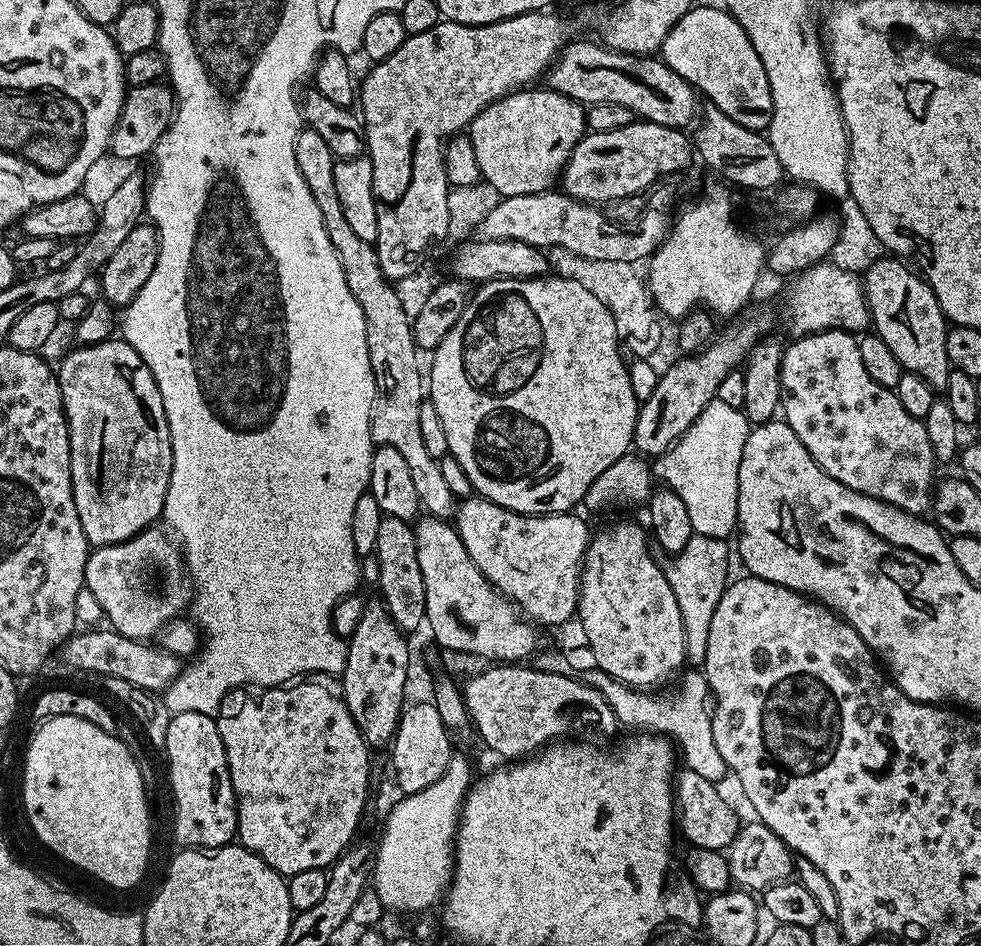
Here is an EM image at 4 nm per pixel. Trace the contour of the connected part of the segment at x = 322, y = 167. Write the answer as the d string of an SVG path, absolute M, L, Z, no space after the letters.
M301 127L294 142L294 158L298 162L298 170L302 170L302 178L306 178L306 186L310 186L310 194L314 194L314 202L318 202L318 210L322 210L322 222L326 226L326 234L330 234L330 246L334 246L338 262L342 262L346 286L350 286L350 294L354 294L358 306L362 306L362 314L366 318L366 346L376 383L376 401L372 404L373 445L394 446L394 450L398 450L398 454L402 454L404 461L410 465L421 509L427 515L448 520L455 513L458 500L450 494L450 486L446 486L440 462L426 451L422 443L418 410L426 402L426 380L422 372L420 376L420 360L416 357L418 349L412 333L410 312L404 309L399 294L392 289L395 288L393 281L382 274L374 245L366 242L366 238L358 238L346 222L342 201L338 199L338 189L334 186L337 159L332 155L330 146L326 146L318 135L318 130Z

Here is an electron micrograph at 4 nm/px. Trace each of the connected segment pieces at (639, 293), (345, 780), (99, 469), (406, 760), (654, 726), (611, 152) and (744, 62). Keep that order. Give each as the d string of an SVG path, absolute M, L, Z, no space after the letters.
M561 247L547 249L546 255L549 269L555 275L581 283L594 298L607 306L615 320L615 328L623 339L642 340L649 336L658 314L645 279L641 273L639 276L639 269L635 265L621 261L582 258Z
M296 682L291 686L277 686L275 688L266 688L257 691L257 696L252 696L240 709L237 710L233 716L227 716L227 714L221 714L215 717L216 725L218 726L218 734L222 738L222 746L226 750L226 758L228 759L228 769L230 770L230 778L232 779L232 789L236 795L236 832L238 833L238 840L243 847L248 848L251 852L263 858L268 865L274 869L275 872L280 873L281 876L287 878L298 874L302 870L314 870L315 868L327 869L329 866L336 863L339 860L344 849L349 847L353 843L354 837L352 835L356 832L356 827L360 824L360 815L364 812L364 803L368 800L368 752L370 753L370 746L362 738L362 734L358 730L358 726L354 722L354 718L350 714L350 710L346 706L343 695L331 692L324 684L304 684L308 682Z
M109 338L100 344L73 349L60 368L58 364L58 375L64 412L68 415L74 506L78 506L78 522L82 522L89 545L101 548L126 542L163 517L172 473L172 435L158 382L154 382L154 374L150 374L146 362L124 339Z
M430 700L409 703L403 709L390 751L394 776L403 795L420 792L443 776L452 758L454 746L434 703Z
M595 666L589 668L588 673L583 673L582 679L594 690L598 690L602 694L602 698L606 698L610 710L614 710L617 725L624 727L625 724L626 727L632 728L628 730L639 730L644 734L670 738L682 757L683 767L694 770L694 774L706 778L706 782L719 785L720 779L729 775L722 754L718 754L718 746L714 746L710 693L708 680L703 671L685 671L679 677L680 685L673 690L672 696L656 696L660 694L652 690L631 688L628 684L618 682L600 668Z
M633 122L621 129L605 132L589 131L574 146L568 159L568 165L562 173L563 191L583 204L609 204L612 200L621 200L639 192L647 192L657 183L658 178L668 178L671 172L680 172L688 163L694 160L694 144L687 131L658 126L647 122Z
M694 6L666 34L666 42L662 49L664 63L674 70L674 74L682 74L686 82L690 82L701 97L708 99L713 108L722 110L726 118L734 118L742 126L763 133L770 126L772 117L772 95L770 94L770 78L766 78L766 66L762 66L762 58L758 58L758 50L750 46L750 38L746 30L723 7L700 8Z

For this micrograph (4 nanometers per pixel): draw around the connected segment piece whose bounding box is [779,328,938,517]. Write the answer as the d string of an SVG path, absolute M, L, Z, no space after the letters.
M832 328L828 332L814 332L791 342L792 345L788 344L783 349L781 358L779 407L784 423L794 430L794 434L798 434L802 446L810 450L814 462L818 462L830 478L842 482L842 486L850 486L850 490L878 498L883 504L893 504L911 516L923 517L931 509L934 485L938 480L938 461L930 446L930 434L926 434L923 419L910 415L906 406L898 402L893 389L878 386L878 382L870 378L866 366L862 366L859 339L853 333Z

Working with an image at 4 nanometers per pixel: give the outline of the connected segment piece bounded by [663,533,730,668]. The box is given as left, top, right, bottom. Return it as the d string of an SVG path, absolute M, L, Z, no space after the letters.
M693 533L686 546L675 553L673 558L667 559L670 561L663 565L664 575L670 582L671 590L674 591L674 598L677 599L678 610L682 616L685 663L692 668L704 665L710 621L730 580L728 546L729 543L725 540Z

